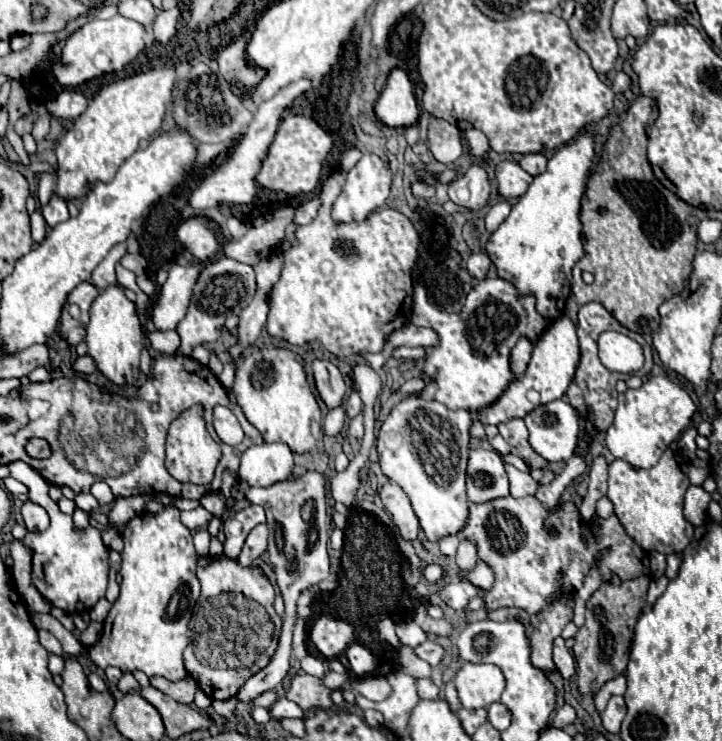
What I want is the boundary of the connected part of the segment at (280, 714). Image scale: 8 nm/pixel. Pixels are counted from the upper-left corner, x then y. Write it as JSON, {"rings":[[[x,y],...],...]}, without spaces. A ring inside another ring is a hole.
{"rings":[[[282,697],[282,699],[278,699],[270,707],[270,717],[272,719],[286,719],[286,717],[298,717],[298,719],[302,719],[304,711],[296,703],[292,703],[292,701],[288,701],[288,699]]]}

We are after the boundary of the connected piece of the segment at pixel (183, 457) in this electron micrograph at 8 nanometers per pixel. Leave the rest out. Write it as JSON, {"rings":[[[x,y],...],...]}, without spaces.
{"rings":[[[192,407],[184,411],[168,429],[166,439],[166,469],[168,473],[180,483],[194,483],[194,485],[208,485],[214,479],[214,471],[222,457],[220,445],[210,437],[202,421],[202,409]]]}

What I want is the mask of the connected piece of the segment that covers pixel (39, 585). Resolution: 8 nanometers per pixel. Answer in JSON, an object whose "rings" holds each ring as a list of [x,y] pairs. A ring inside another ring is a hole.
{"rings":[[[14,461],[8,465],[10,477],[22,481],[30,493],[30,501],[42,505],[50,515],[50,527],[42,533],[26,533],[22,543],[32,551],[32,585],[36,591],[46,597],[54,607],[68,613],[68,609],[90,609],[96,605],[100,597],[104,597],[108,587],[108,549],[102,543],[100,531],[88,527],[86,531],[76,531],[72,525],[72,515],[66,515],[58,509],[56,501],[48,497],[48,483],[34,471],[30,465],[22,461]]]}

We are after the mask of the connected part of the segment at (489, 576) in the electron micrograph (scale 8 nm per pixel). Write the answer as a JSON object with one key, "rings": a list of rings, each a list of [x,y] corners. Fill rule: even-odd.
{"rings":[[[478,561],[478,565],[476,565],[476,569],[472,571],[472,573],[462,573],[470,583],[474,583],[476,587],[480,587],[480,589],[484,589],[484,591],[490,591],[490,587],[492,587],[492,583],[494,583],[494,573],[490,571],[490,567],[486,565],[486,563],[482,563],[482,561]]]}

